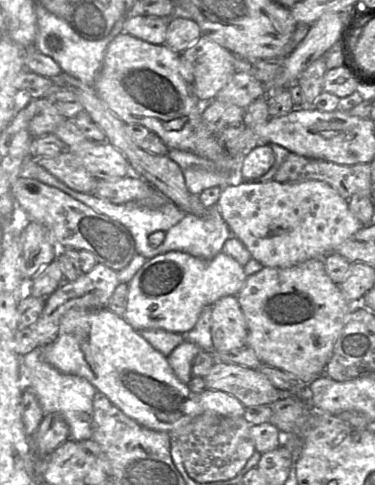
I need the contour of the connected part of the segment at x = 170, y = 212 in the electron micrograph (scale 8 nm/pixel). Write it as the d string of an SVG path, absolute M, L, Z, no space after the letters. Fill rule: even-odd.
M34 158L26 160L22 167L21 176L33 178L46 185L55 187L95 211L120 222L131 233L135 242L136 253L144 256L147 260L169 251L181 251L200 259L211 260L222 252L226 240L232 236L217 206L207 209L205 215L197 216L195 214L186 214L172 201L155 209L137 205L114 204L93 193L82 193L72 190L43 167L39 166ZM156 231L164 231L166 236L163 243L153 249L149 245L148 237Z

